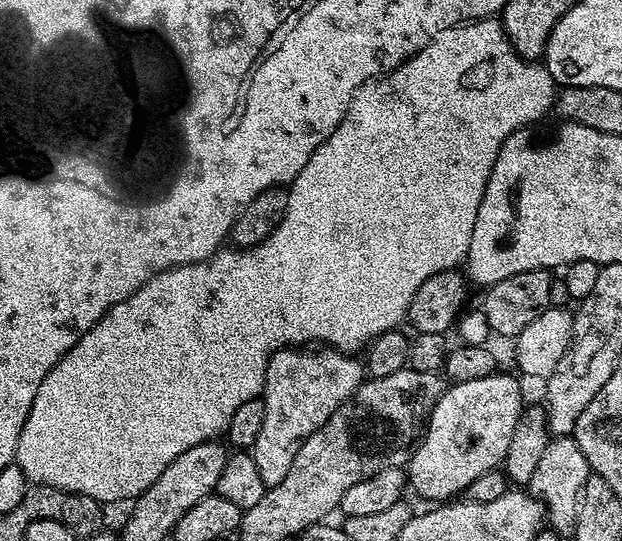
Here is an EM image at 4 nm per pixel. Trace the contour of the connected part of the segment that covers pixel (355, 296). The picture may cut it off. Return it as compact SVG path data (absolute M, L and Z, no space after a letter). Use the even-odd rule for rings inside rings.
M494 16L463 22L462 25L453 26L452 28L444 28L444 32L437 34L423 50L416 52L408 61L400 63L395 70L363 84L352 96L352 100L348 104L348 112L344 112L344 116L340 120L340 124L336 124L332 136L328 136L328 140L324 140L324 144L320 144L320 148L316 148L316 152L312 152L308 164L304 164L304 168L300 168L300 172L295 176L294 181L289 183L286 190L288 208L284 212L284 220L280 220L276 232L272 232L272 236L268 236L268 240L249 248L229 248L230 250L220 248L211 258L205 258L202 262L193 262L187 266L174 266L170 270L153 274L140 289L132 292L132 296L128 296L128 300L120 300L120 304L116 304L111 310L104 312L104 316L100 316L100 320L96 320L96 324L92 328L88 328L88 332L84 332L84 336L80 336L78 343L55 364L52 372L48 372L48 376L44 376L44 384L40 384L40 388L36 392L36 400L32 400L32 412L28 412L28 420L24 420L24 428L20 432L20 440L18 441L16 465L24 472L27 483L51 486L52 488L60 488L84 496L92 496L92 500L103 504L122 502L125 498L127 500L136 499L152 484L156 484L156 480L160 480L160 472L164 472L164 468L168 468L168 464L172 464L172 460L176 460L176 456L188 452L188 448L196 448L196 444L212 442L219 436L225 435L236 408L240 408L242 404L248 404L248 400L259 397L262 391L265 390L266 369L276 351L287 348L302 348L307 344L321 344L323 347L341 350L344 354L353 355L355 352L365 351L376 336L401 327L403 325L401 322L405 323L407 321L412 296L416 296L416 288L420 288L420 284L424 284L424 280L428 280L430 276L436 276L445 270L453 270L465 263L468 244L472 240L472 228L476 224L476 212L480 212L480 200L484 200L484 188L488 184L488 176L492 176L492 164L496 164L496 156L500 156L500 148L504 144L504 140L508 140L508 136L512 136L518 130L527 129L531 125L529 122L540 121L549 110L551 113L555 106L556 84L552 80L552 76L537 61L527 60L518 55L514 50L514 45L506 39L501 21Z

